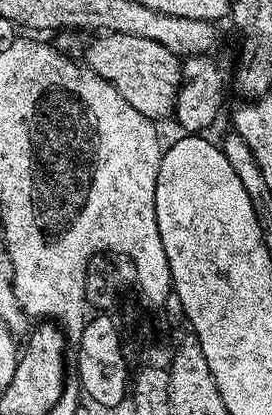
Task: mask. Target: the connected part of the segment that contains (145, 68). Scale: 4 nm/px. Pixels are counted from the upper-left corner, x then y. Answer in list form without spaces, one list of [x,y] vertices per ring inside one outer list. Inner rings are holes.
[[[102,33],[86,51],[85,66],[108,81],[144,117],[161,121],[175,114],[178,104],[178,90],[182,86],[182,63],[179,56],[164,49],[148,37],[136,37],[124,33]],[[99,38],[99,39],[98,39]]]

